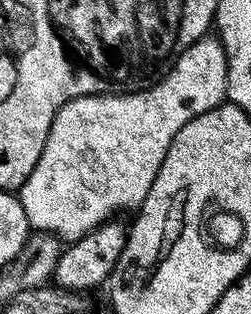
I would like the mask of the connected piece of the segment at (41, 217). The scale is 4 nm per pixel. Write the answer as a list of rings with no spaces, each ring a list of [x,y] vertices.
[[[207,34],[192,46],[188,46],[188,50],[184,50],[184,54],[180,54],[180,58],[174,63],[169,74],[159,84],[153,84],[151,88],[145,88],[142,92],[127,90],[121,94],[81,96],[75,100],[70,100],[56,114],[56,118],[52,122],[52,130],[48,130],[48,142],[44,142],[44,150],[40,154],[40,162],[36,162],[32,174],[28,174],[28,178],[16,192],[19,202],[23,204],[24,213],[27,215],[31,229],[34,232],[49,232],[51,236],[56,236],[63,242],[73,242],[84,238],[89,232],[106,223],[107,220],[115,219],[119,214],[122,214],[118,212],[124,211],[125,208],[130,208],[130,210],[137,209],[138,205],[144,202],[148,190],[152,190],[152,182],[156,182],[156,174],[160,170],[160,162],[164,162],[164,154],[168,154],[168,146],[172,146],[172,138],[176,138],[176,134],[180,134],[180,130],[185,124],[192,122],[192,118],[212,110],[217,104],[223,103],[225,100],[226,51],[222,49],[222,41],[214,34]]]

